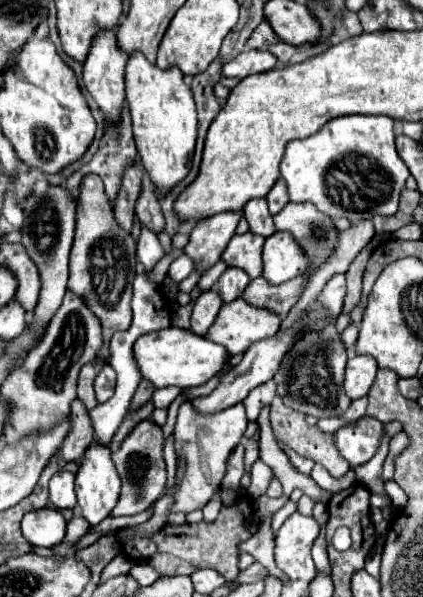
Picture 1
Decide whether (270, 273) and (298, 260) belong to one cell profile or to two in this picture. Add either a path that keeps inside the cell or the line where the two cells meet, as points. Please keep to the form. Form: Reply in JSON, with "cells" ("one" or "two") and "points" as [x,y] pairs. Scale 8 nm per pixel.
{"cells":"one","points":[[284,263]]}

